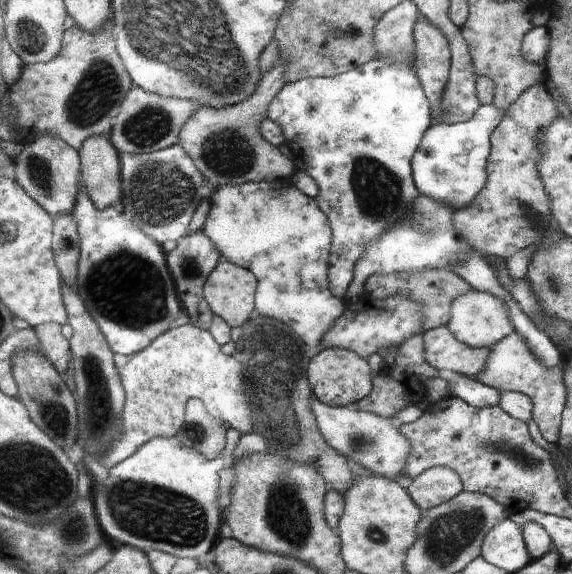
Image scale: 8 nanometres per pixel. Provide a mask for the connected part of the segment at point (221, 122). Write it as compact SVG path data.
M281 58L265 73L259 81L255 94L243 103L224 109L213 107L198 108L192 117L183 123L178 134L181 145L196 163L196 167L216 189L221 185L240 185L244 182L274 181L291 179L295 174L295 163L269 144L261 134L261 123L267 119L267 111L272 98L283 88L288 64Z

